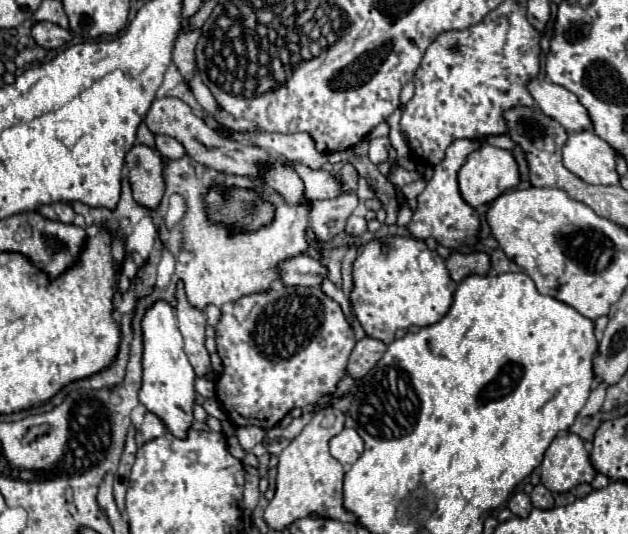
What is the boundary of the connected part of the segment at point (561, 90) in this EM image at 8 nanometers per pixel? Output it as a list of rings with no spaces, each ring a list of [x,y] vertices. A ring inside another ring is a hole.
[[[538,76],[528,84],[528,88],[540,110],[546,116],[554,118],[558,124],[562,124],[566,132],[582,132],[592,126],[588,110],[564,86],[558,86]]]

